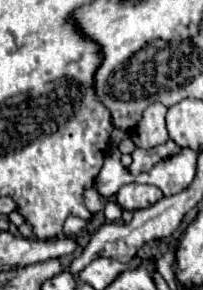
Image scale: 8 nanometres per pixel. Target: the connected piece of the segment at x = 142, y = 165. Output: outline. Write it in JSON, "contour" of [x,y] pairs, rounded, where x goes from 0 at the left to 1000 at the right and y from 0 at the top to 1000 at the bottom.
{"contour":[[[828,483],[828,490],[798,497],[798,503],[759,503],[759,510],[739,510],[739,517],[670,510],[670,517],[650,524],[650,566],[631,572],[631,593],[660,600],[660,607],[690,600],[690,593],[719,593],[719,586],[739,586],[768,559],[788,559],[788,552],[867,531],[877,517],[887,517],[887,503],[867,503],[847,483]]]}

